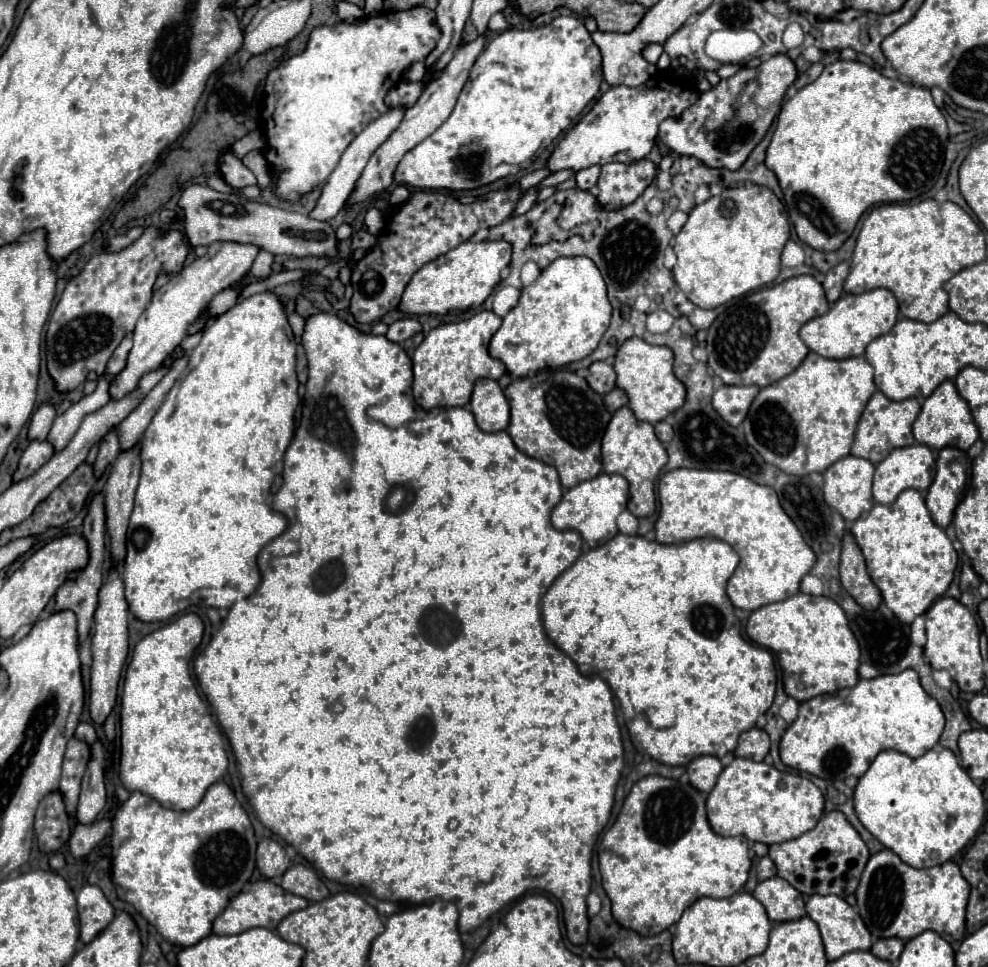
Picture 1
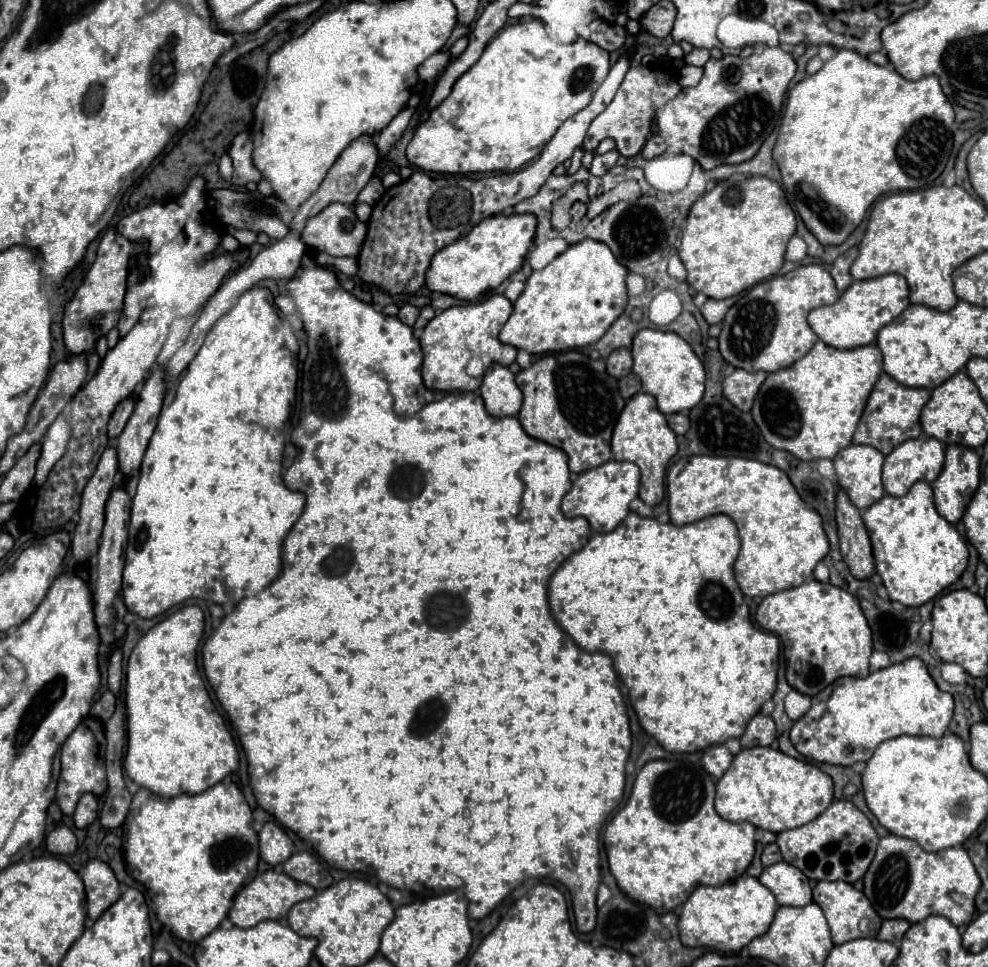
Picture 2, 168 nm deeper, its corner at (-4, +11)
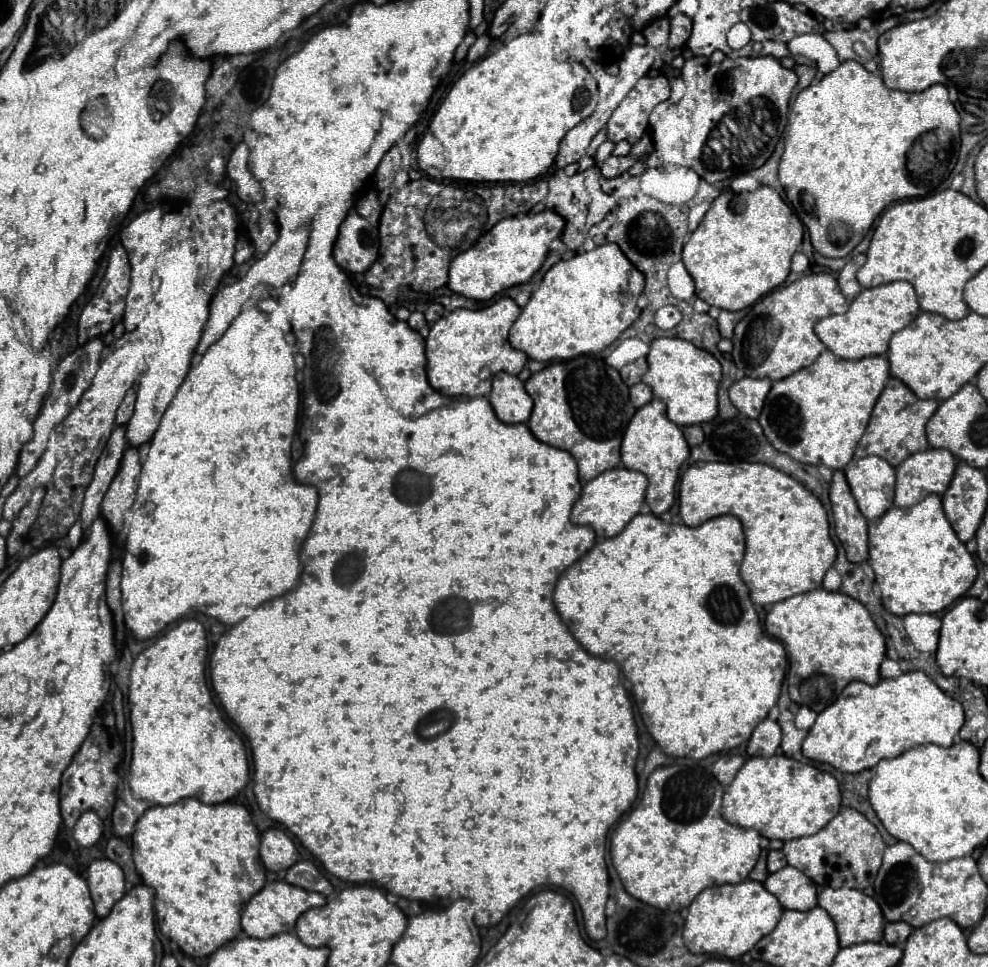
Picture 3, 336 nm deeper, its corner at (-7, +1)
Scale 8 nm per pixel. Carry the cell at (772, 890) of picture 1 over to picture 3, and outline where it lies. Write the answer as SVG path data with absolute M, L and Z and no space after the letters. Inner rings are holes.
M785 866L779 872L771 872L763 886L773 896L777 896L783 908L805 912L817 906L817 886L793 866Z

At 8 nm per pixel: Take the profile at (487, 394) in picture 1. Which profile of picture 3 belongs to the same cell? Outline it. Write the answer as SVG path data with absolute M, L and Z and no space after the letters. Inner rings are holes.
M507 372L493 376L489 402L501 422L527 422L533 408L533 400L525 392L523 382Z

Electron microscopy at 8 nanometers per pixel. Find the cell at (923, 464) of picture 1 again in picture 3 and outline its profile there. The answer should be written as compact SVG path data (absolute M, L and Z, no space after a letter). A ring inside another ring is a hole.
M927 448L923 452L909 454L897 468L897 482L895 482L895 504L901 508L913 506L923 500L927 494L943 494L951 482L955 472L955 456L947 448Z

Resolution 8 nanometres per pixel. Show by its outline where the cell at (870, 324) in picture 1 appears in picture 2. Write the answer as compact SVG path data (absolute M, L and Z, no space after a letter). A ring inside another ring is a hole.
M884 274L870 280L852 282L848 290L830 306L816 308L808 314L808 324L814 334L832 348L850 350L858 346L868 346L876 342L880 328L896 320L900 312L908 306L908 284L900 274Z

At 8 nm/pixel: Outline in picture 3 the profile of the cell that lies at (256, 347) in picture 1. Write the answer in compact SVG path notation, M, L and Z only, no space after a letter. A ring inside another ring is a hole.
M269 297L258 302L251 310L243 310L227 328L227 332L199 358L199 362L189 370L185 382L181 384L177 396L173 398L171 406L163 414L163 420L157 432L151 438L151 448L147 460L143 462L143 472L139 478L139 492L135 502L133 520L129 524L129 534L125 542L125 556L123 556L123 580L120 588L123 590L123 613L125 614L126 630L139 641L156 637L167 624L175 622L177 618L189 612L205 612L216 620L231 627L241 618L245 618L253 608L275 598L299 584L299 544L305 540L313 516L317 512L317 490L309 484L299 484L292 474L291 446L297 431L300 407L299 386L296 380L297 368L295 355L301 352L297 344L297 336L293 333L291 316L285 312L278 297ZM260 309L260 310L259 310ZM263 311L263 312L261 312ZM268 316L268 318L267 318ZM269 320L277 327L271 328Z

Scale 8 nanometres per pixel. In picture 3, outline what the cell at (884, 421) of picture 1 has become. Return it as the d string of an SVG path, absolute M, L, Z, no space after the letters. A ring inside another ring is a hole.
M889 378L883 394L875 402L869 426L867 426L863 438L857 444L855 458L877 454L883 460L891 462L891 466L897 466L909 454L919 452L919 450L927 450L929 442L927 442L927 436L925 436L925 424L931 418L931 414L937 410L937 404L939 404L937 400L917 398L901 380Z

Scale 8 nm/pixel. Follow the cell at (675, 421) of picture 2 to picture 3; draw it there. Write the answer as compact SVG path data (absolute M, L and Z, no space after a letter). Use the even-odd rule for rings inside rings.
M687 424L681 428L683 434L685 434L685 440L689 446L695 446L695 444L701 444L703 442L703 430L699 424Z

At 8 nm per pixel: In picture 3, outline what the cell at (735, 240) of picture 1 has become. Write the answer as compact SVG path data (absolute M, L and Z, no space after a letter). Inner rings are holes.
M759 186L753 192L721 190L721 194L711 202L699 226L691 232L689 242L683 246L683 264L695 282L695 294L709 306L741 310L755 304L765 292L770 292L786 281L793 254L799 248L801 240L803 224L775 188Z

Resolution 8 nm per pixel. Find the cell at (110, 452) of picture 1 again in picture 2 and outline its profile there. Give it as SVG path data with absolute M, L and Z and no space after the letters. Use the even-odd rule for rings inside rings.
M128 396L126 400L122 400L122 402L116 406L116 410L114 410L114 414L112 414L110 422L108 422L108 438L110 438L110 440L114 440L114 438L120 436L120 432L124 430L130 414L134 412L134 404L136 404L134 398Z

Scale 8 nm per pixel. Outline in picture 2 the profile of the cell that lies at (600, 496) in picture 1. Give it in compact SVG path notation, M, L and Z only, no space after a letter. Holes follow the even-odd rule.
M608 460L606 464L586 470L576 478L570 492L562 498L562 512L566 518L586 518L594 532L612 532L628 516L628 504L638 496L638 482L640 470L636 464Z

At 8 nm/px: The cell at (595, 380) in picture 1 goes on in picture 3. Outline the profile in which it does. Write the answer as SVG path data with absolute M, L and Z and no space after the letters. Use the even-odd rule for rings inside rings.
M639 358L639 360L623 366L619 370L619 374L621 374L621 378L623 378L623 382L627 386L633 386L633 384L637 384L641 380L641 376L645 374L645 370L647 370L647 360L645 358Z

